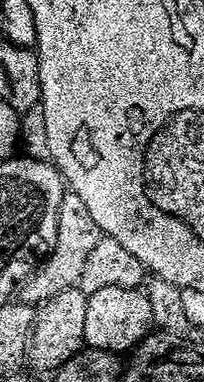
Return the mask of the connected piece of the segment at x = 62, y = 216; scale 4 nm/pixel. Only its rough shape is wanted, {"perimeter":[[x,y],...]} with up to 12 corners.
{"perimeter":[[62,199],[57,237],[20,285],[22,304],[41,306],[74,287],[95,250],[95,222]]}

